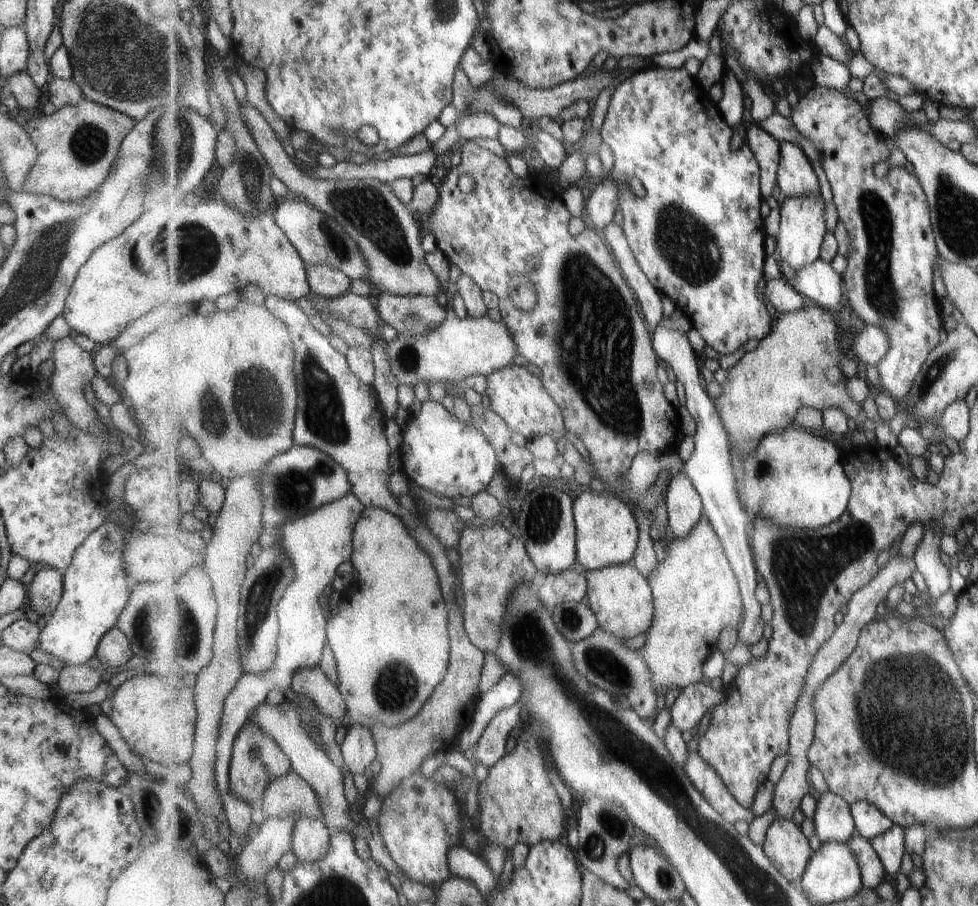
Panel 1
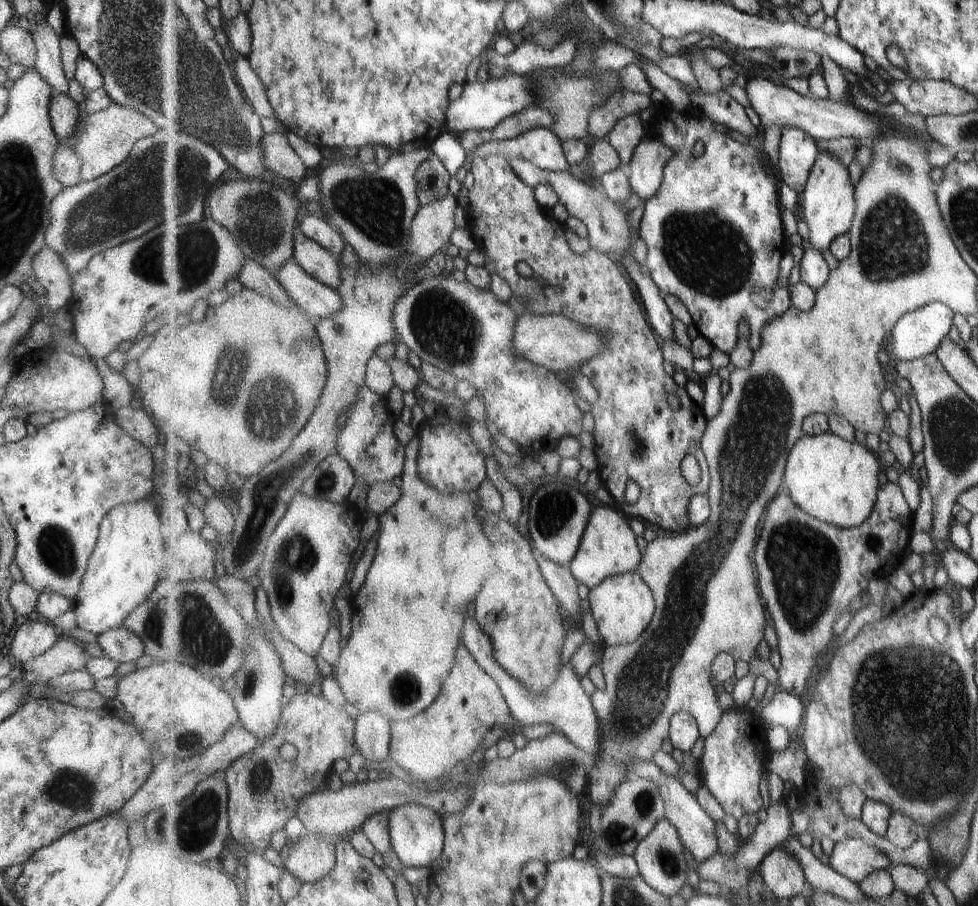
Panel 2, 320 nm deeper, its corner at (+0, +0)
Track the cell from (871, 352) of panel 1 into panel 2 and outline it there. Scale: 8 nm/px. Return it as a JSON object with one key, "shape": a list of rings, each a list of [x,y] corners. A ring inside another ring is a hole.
{"shape":[[[942,302],[928,304],[915,312],[905,315],[892,330],[888,338],[888,350],[897,361],[914,361],[941,349],[941,344],[947,339],[949,330],[953,328],[956,312]]]}

